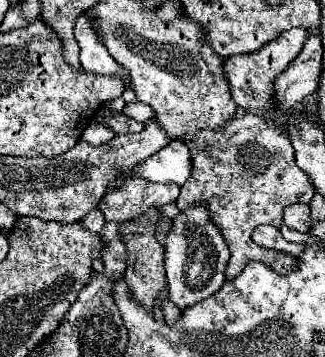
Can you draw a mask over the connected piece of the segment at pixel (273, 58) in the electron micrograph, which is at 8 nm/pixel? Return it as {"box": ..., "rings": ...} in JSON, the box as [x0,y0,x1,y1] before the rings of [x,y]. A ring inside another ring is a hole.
{"box":[223,29,307,129],"rings":[[[289,29],[279,39],[269,41],[269,45],[263,45],[255,53],[235,55],[235,57],[225,59],[223,69],[225,69],[225,77],[229,81],[231,95],[233,95],[233,101],[237,103],[237,107],[241,107],[245,113],[253,113],[253,115],[265,117],[267,121],[273,121],[273,125],[277,125],[277,129],[287,129],[289,117],[299,111],[297,109],[281,109],[281,103],[275,99],[275,79],[301,53],[305,39],[307,39],[305,29]]]}

